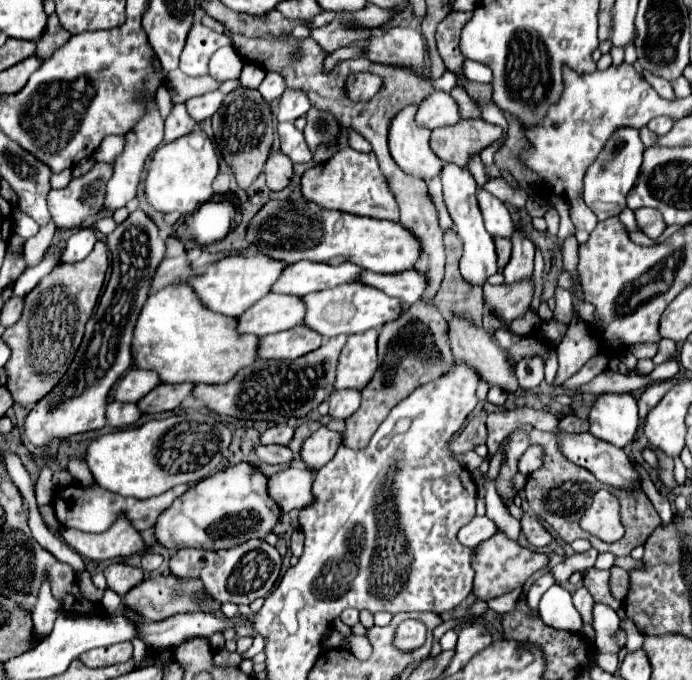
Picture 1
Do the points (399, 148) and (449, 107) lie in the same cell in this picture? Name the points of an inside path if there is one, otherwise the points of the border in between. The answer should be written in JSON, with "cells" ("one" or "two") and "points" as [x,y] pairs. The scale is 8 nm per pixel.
{"cells":"two","points":[[418,105],[417,112],[415,113],[415,123],[418,126],[429,128],[431,131]]}

